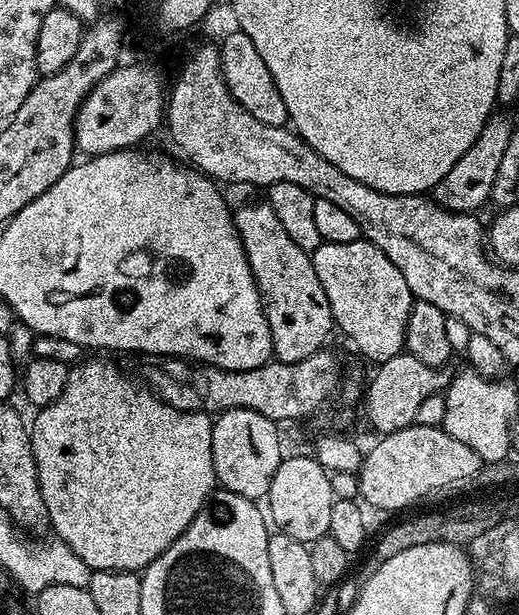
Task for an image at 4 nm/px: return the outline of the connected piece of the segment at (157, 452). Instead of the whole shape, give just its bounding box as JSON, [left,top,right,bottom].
[29,361,216,573]

